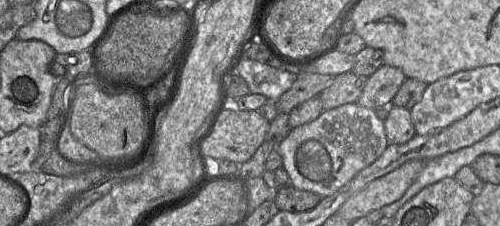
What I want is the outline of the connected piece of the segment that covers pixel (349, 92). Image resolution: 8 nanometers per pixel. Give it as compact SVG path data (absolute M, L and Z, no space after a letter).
M352 71L335 76L333 82L319 95L323 110L357 103L367 84L368 77Z

